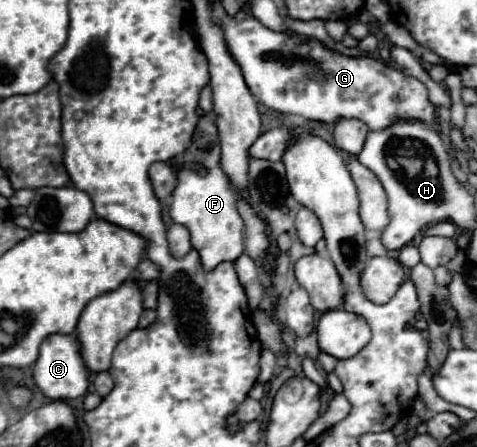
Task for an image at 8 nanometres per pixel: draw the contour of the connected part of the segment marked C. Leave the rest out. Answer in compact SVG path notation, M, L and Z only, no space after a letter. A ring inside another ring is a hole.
M53 334L41 344L39 358L33 366L33 380L37 388L51 400L73 400L87 394L89 372L81 356L81 342L75 334Z

